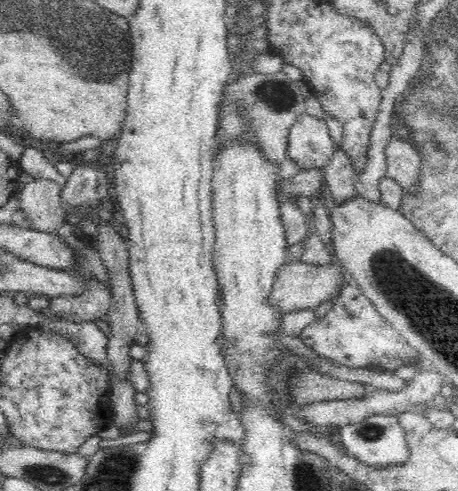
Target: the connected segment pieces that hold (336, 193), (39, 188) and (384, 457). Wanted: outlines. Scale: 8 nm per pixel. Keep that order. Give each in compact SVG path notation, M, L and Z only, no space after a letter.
M338 147L328 164L322 170L325 173L326 189L332 193L334 204L338 204L355 196L355 170L351 158Z
M37 177L23 185L20 207L31 222L29 228L45 233L56 233L65 218L60 193L60 185L52 179Z
M375 414L365 418L363 421L353 425L346 425L340 427L340 445L344 446L347 454L352 454L354 458L366 466L372 466L376 469L384 469L392 466L401 465L406 461L409 455L409 446L405 439L405 432L400 426L397 416Z

